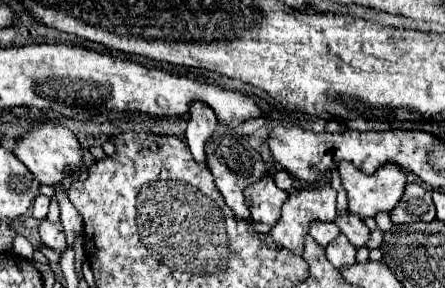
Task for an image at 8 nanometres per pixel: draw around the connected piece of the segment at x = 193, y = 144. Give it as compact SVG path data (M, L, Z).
M202 102L190 106L186 140L188 140L188 148L196 162L206 164L206 142L210 140L216 124L218 124L218 120L216 120L212 108L206 108L206 104L202 104Z

